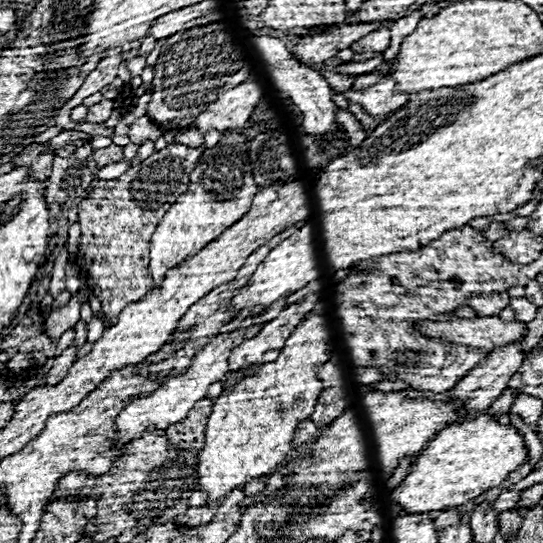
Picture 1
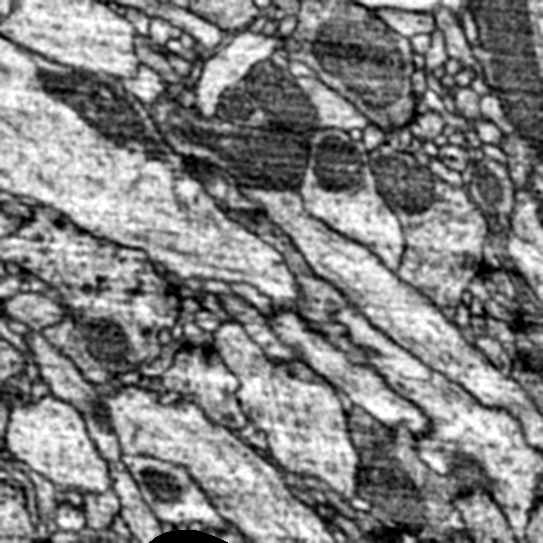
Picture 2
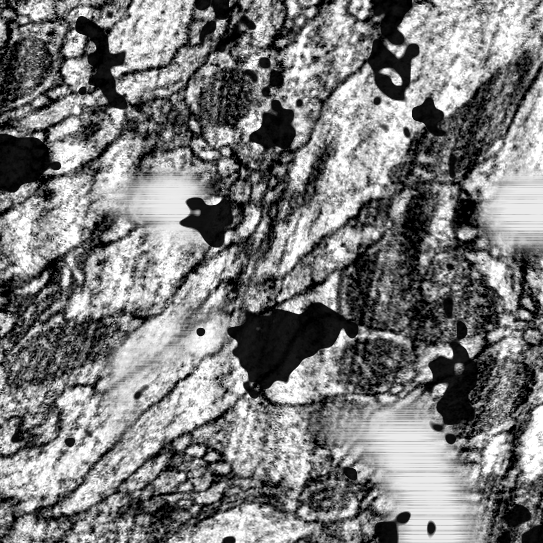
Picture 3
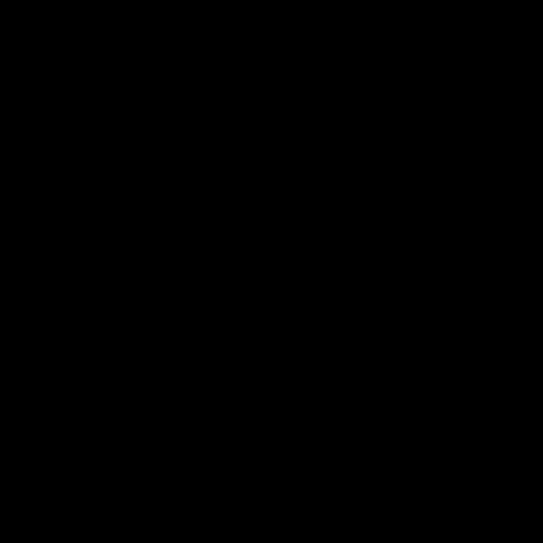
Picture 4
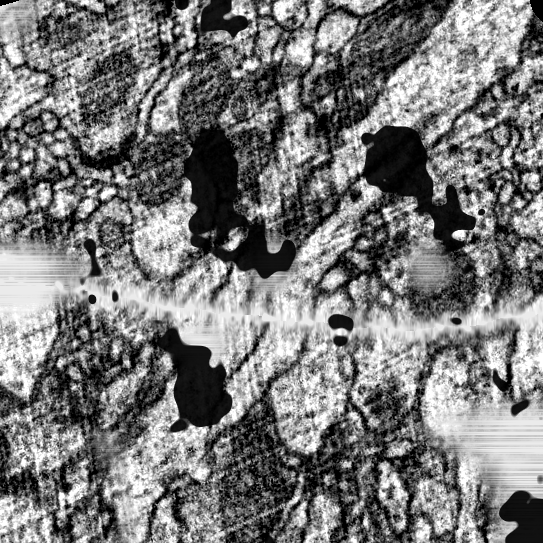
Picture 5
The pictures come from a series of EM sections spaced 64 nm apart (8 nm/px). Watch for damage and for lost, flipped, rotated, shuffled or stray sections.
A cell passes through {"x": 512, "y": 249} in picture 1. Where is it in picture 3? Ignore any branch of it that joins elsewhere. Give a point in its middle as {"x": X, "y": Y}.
{"x": 360, "y": 7}

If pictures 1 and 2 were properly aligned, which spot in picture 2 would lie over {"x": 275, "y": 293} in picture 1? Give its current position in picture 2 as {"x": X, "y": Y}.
{"x": 273, "y": 298}

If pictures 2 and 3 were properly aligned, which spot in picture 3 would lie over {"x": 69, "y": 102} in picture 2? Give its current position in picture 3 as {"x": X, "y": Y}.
{"x": 477, "y": 103}

